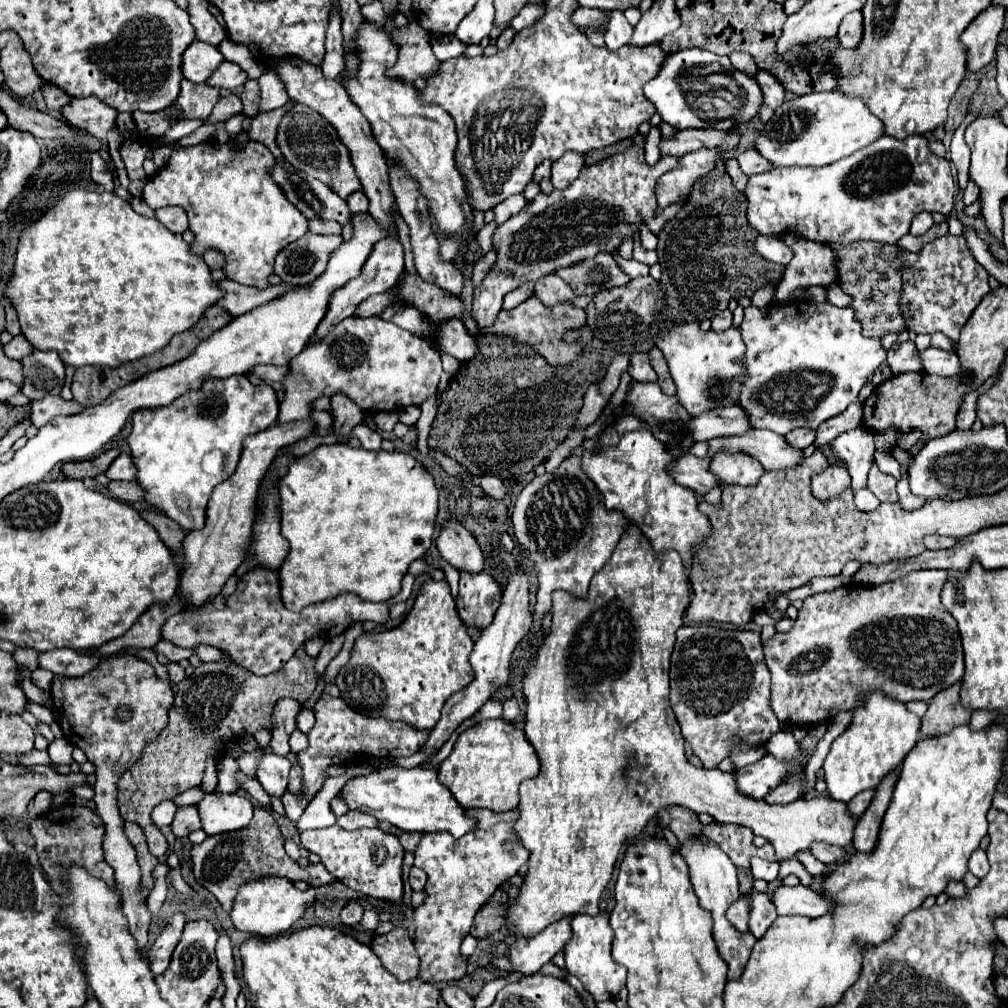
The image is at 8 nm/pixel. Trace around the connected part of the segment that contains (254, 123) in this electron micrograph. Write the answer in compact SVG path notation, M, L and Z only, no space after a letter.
M285 107L283 109L273 109L273 111L261 111L259 115L251 117L251 127L247 131L249 139L263 143L273 153L275 159L283 159L283 153L279 151L277 141L275 141L277 123L279 123L283 113L285 113Z

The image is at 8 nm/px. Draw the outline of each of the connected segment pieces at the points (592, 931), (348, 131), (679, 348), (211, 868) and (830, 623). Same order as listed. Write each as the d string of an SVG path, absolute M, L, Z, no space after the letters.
M601 911L599 915L575 915L571 927L573 937L565 945L565 963L569 963L567 971L581 979L583 987L595 997L595 1001L615 999L615 995L625 987L627 971L611 957L613 931L609 927L609 913Z
M297 59L293 63L281 63L281 67L271 67L279 73L281 81L287 87L287 93L293 101L303 103L313 107L315 111L319 111L335 129L337 135L347 143L347 149L351 153L351 161L355 165L357 177L363 185L365 195L369 197L369 213L371 217L381 223L381 227L385 231L389 231L387 235L397 235L397 225L395 225L395 195L391 191L389 185L389 167L387 167L387 159L381 151L381 147L377 147L377 141L373 139L373 133L369 131L369 121L361 115L361 111L357 111L357 107L351 103L347 91L341 87L341 83L337 83L335 79L327 79L321 75L321 67L313 67L311 63L297 63Z
M675 323L673 327L661 331L655 339L655 345L663 351L669 371L673 375L673 381L677 385L677 399L679 403L689 411L689 415L701 415L703 411L723 409L739 403L739 391L743 387L743 381L739 377L745 375L745 343L741 339L741 333L737 327L729 327L721 333L715 333L713 329L703 331L699 323Z
M255 807L253 821L249 827L217 837L207 837L201 845L193 845L191 849L191 859L195 861L195 879L209 889L215 899L223 905L225 911L231 909L233 899L237 895L237 887L249 879L259 879L263 875L277 875L277 877L287 877L291 881L303 879L309 885L327 885L337 881L335 875L331 875L323 863L317 865L307 865L299 867L283 849L283 835L279 831L279 825L275 817L271 815L269 809L265 807Z
M919 569L919 571L907 573L905 577L901 577L897 581L891 581L891 583L881 583L881 585L857 585L857 583L851 583L849 587L845 585L845 587L835 589L835 591L825 591L825 593L817 593L817 595L807 597L803 601L803 607L799 609L799 617L797 617L793 629L789 633L775 633L763 645L765 663L767 663L769 671L771 671L771 707L773 707L775 715L779 717L779 721L783 725L797 725L797 723L801 723L801 725L817 725L819 721L827 721L827 719L835 717L839 711L861 707L863 699L873 691L881 691L885 697L897 699L897 701L903 701L903 703L907 703L907 701L929 701L933 695L937 695L945 687L961 681L963 679L961 639L959 639L959 633L957 633L953 617L945 617L945 607L939 601L939 593L941 593L941 587L943 587L945 579L949 579L947 571Z

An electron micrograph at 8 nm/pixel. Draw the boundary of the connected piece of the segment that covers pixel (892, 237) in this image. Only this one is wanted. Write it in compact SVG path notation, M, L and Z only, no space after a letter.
M883 135L863 151L849 155L845 161L837 161L825 167L775 167L761 175L751 175L745 197L749 201L747 219L761 235L785 235L795 233L817 243L843 243L853 245L857 241L897 243L909 233L911 219L921 211L939 211L949 215L955 205L955 179L947 159L929 151L927 139L921 135L909 135L907 139L895 139Z

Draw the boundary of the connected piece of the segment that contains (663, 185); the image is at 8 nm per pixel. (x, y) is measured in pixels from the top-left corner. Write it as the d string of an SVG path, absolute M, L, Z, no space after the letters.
M731 129L733 135L729 135L729 139L725 139L721 149L699 149L693 153L687 153L681 157L681 165L669 173L665 173L657 185L657 201L659 201L659 209L667 207L669 203L675 201L683 201L689 197L693 183L707 175L711 171L711 167L715 167L715 159L723 149L735 149L739 143L737 131Z

